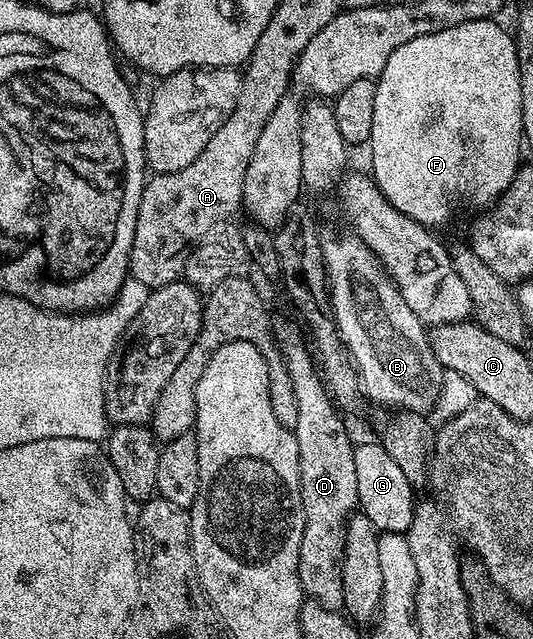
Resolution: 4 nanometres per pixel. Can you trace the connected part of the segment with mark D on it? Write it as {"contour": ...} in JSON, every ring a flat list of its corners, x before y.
{"contour":[[277,320,274,325,274,336,284,357,286,371,290,371,290,381,294,383,294,397,298,399,298,423,294,432,300,451,300,490,304,508,304,538,298,565,300,582,304,588,305,598,316,601,327,609,340,611,344,609,344,544,347,539,348,519,357,512,360,504,358,471,354,471,354,442,346,431,341,410,329,392,328,386,324,384,321,370,314,360,313,350,306,337,304,342,299,327,292,321]]}

